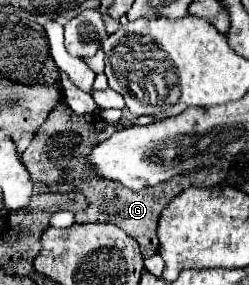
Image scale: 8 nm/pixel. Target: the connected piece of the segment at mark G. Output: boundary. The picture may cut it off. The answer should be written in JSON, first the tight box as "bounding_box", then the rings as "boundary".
{"bounding_box":[22,104,230,258],"boundary":[[[62,104],[50,114],[50,118],[46,120],[46,126],[42,130],[38,130],[38,134],[34,136],[30,146],[24,150],[22,162],[28,168],[28,172],[30,172],[30,168],[38,170],[36,174],[30,174],[30,178],[34,182],[42,182],[48,186],[66,182],[66,184],[74,186],[74,190],[78,190],[86,196],[88,208],[74,214],[76,222],[114,222],[126,234],[136,238],[136,242],[140,244],[142,256],[148,258],[148,256],[154,256],[158,252],[156,226],[158,226],[160,212],[168,206],[168,202],[176,194],[180,194],[182,190],[186,190],[190,186],[214,188],[214,186],[222,184],[226,174],[228,174],[230,162],[226,158],[222,158],[222,162],[218,162],[218,164],[200,168],[200,170],[190,172],[190,174],[178,174],[178,176],[174,176],[174,178],[170,178],[158,186],[152,186],[146,190],[130,190],[130,188],[122,186],[120,182],[100,178],[98,172],[94,170],[94,166],[90,164],[92,148],[98,146],[100,140],[108,140],[114,132],[116,132],[116,126],[104,122],[98,114],[78,116],[66,104]]]}

